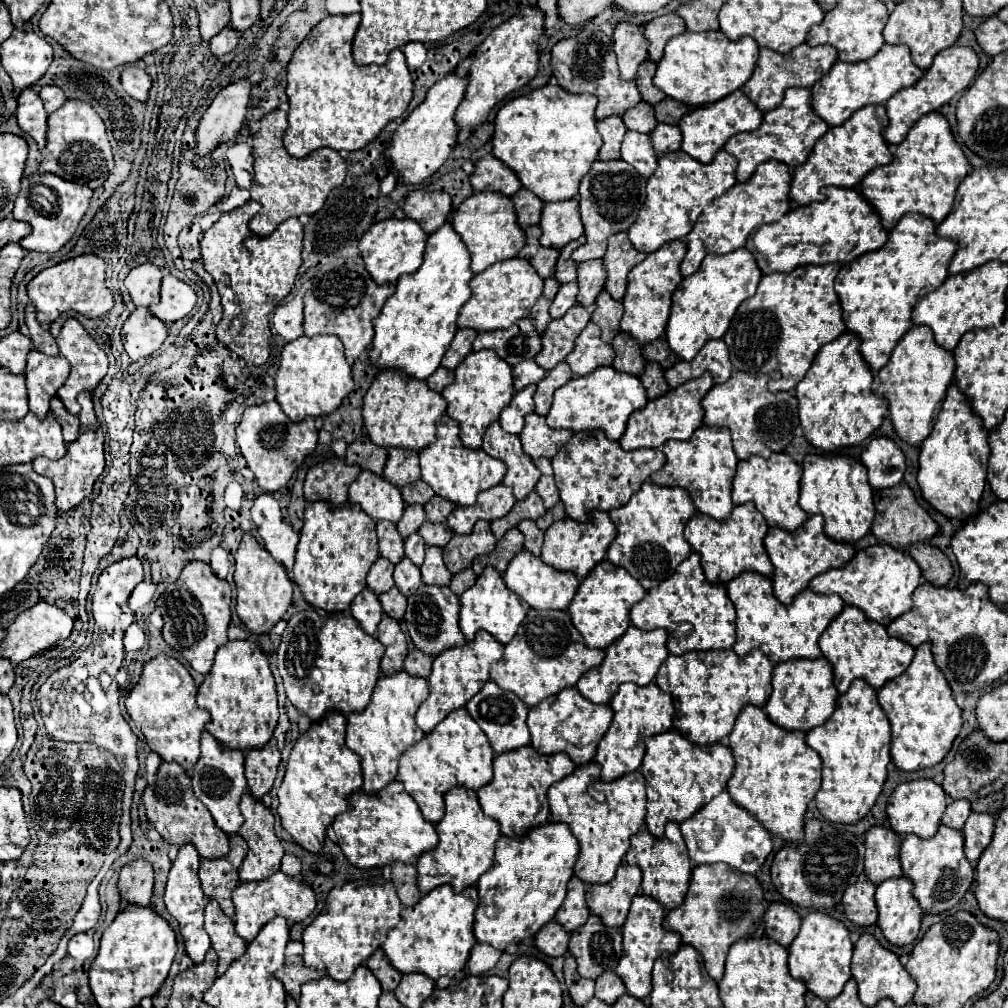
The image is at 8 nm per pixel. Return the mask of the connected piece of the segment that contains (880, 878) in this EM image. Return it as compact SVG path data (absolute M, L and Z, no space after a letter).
M882 825L872 827L866 833L864 845L866 845L866 853L864 853L864 875L868 877L868 881L872 881L874 885L880 885L886 879L900 877L900 863L896 863L896 855L900 851L900 837L892 829L886 829Z

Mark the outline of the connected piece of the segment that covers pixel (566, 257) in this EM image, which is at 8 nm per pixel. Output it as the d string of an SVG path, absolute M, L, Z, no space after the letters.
M580 237L580 239L576 239L576 241L572 241L560 249L560 255L556 261L556 275L554 275L560 285L576 281L576 263L570 259L570 255L576 247L580 247L580 243L584 243L584 237Z

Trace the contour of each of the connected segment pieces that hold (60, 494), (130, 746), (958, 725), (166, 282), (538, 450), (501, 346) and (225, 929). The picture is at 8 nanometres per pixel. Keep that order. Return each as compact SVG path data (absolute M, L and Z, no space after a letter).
M80 393L78 395L78 401L82 405L82 411L80 411L80 435L74 443L68 445L68 453L64 459L58 459L58 461L50 461L50 459L44 459L44 457L36 457L34 459L34 471L44 475L44 477L50 477L56 485L56 507L58 511L66 513L70 509L76 509L90 493L92 493L92 487L96 483L96 479L100 477L100 473L104 471L104 435L100 431L100 423L94 415L94 405L92 405L92 395L90 393Z
M138 557L122 559L118 563L112 563L106 571L102 571L102 575L96 583L96 591L92 595L92 615L96 619L94 643L78 659L74 659L70 663L70 667L62 667L62 669L54 671L46 679L46 683L38 689L38 697L36 697L36 705L40 709L40 715L44 719L48 733L52 737L56 737L60 741L76 741L76 743L86 741L86 743L94 743L94 745L108 749L110 753L116 755L116 759L124 767L126 779L132 781L132 789L134 789L134 779L136 779L136 771L138 771L138 757L136 757L138 737L132 733L130 725L126 723L126 719L120 713L120 707L118 707L120 689L118 689L118 683L114 677L116 677L116 673L122 665L122 657L124 657L124 647L122 647L124 631L130 623L134 623L134 613L128 607L128 597L142 579L144 579L144 569L142 569L142 561Z
M922 643L916 649L910 667L900 677L888 681L884 687L878 689L878 703L890 719L890 757L898 769L916 771L938 765L946 759L956 735L962 729L962 711L954 703L944 675L940 675L940 669L934 667L928 643Z
M166 273L162 277L162 299L160 303L152 305L150 311L162 319L166 325L176 323L178 319L186 317L196 305L196 293L190 285L176 279L174 275Z
M530 413L524 419L524 429L520 433L520 441L522 441L524 453L530 459L538 459L538 457L552 459L556 455L558 447L566 445L572 435L574 435L572 431L552 431L544 423L544 417Z
M526 317L504 331L486 331L484 335L478 333L472 343L474 351L496 351L496 355L504 359L510 367L524 359L534 359L540 347L540 333L536 333L532 321Z
M210 901L204 911L204 929L218 953L218 975L224 975L230 963L244 955L246 943L234 933L234 923L220 911L216 901Z

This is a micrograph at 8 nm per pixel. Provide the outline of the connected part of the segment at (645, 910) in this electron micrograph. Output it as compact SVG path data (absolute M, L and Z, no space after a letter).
M636 895L632 899L632 907L628 913L628 919L622 927L624 937L624 951L620 957L620 963L616 967L616 975L626 985L626 993L636 999L646 999L652 991L652 965L658 957L672 955L680 949L680 937L672 935L672 931L664 931L664 915L666 911L656 903L654 899L648 899L646 895Z

